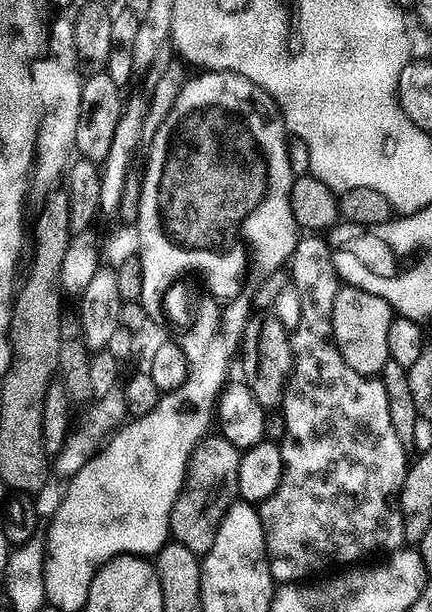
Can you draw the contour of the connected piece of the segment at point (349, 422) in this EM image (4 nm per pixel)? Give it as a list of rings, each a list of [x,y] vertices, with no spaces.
[[[309,232],[304,236],[298,237],[293,255],[288,260],[287,269],[291,279],[291,285],[299,292],[299,324],[289,335],[289,343],[293,349],[293,371],[289,374],[289,382],[285,385],[285,399],[281,401],[279,413],[287,420],[287,432],[285,438],[279,444],[281,455],[283,456],[283,476],[279,480],[279,488],[271,492],[267,501],[260,503],[259,513],[263,532],[265,533],[265,552],[269,555],[269,571],[277,584],[297,584],[302,580],[312,579],[320,570],[325,570],[328,566],[341,568],[346,564],[357,564],[362,560],[369,560],[372,554],[377,556],[388,556],[395,550],[400,550],[406,545],[405,533],[403,532],[403,516],[399,505],[399,495],[403,488],[405,471],[408,470],[410,459],[405,458],[407,447],[399,440],[399,435],[395,432],[391,424],[391,412],[387,405],[387,388],[383,388],[380,377],[360,374],[343,360],[339,348],[333,343],[333,309],[335,308],[335,296],[343,285],[337,276],[337,269],[333,263],[333,248],[324,237],[316,233]]]

